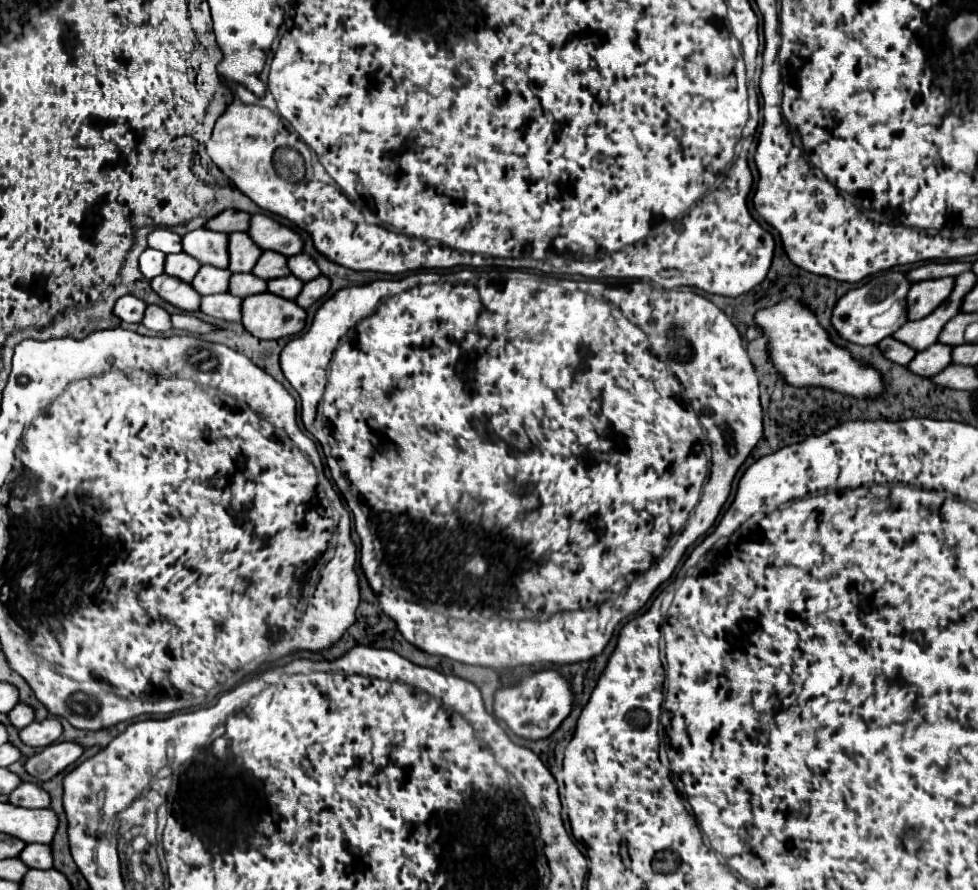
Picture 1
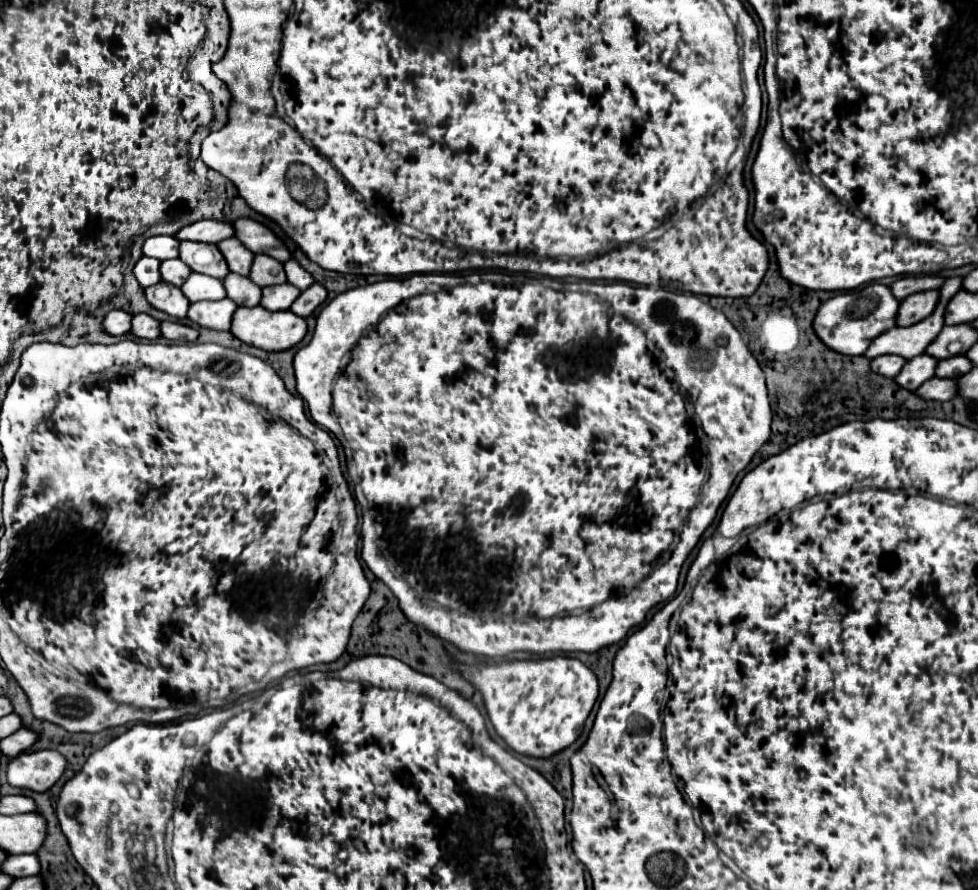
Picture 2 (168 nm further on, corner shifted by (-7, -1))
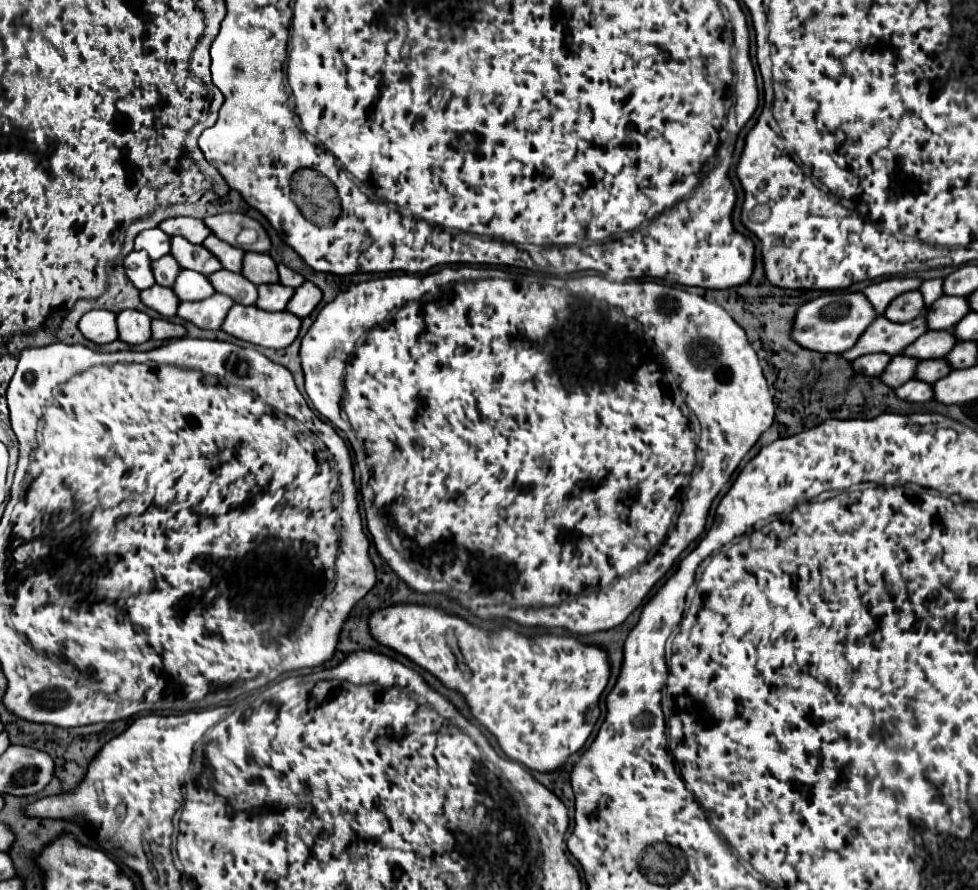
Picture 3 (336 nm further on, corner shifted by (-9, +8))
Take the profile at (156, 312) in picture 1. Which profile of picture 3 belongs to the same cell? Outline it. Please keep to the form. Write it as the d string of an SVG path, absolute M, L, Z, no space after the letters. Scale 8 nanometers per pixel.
M123 310L117 316L119 338L127 344L141 344L151 338L151 318L139 310Z

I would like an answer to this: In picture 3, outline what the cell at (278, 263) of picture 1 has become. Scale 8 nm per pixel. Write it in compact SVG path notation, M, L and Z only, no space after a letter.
M247 252L243 258L243 272L245 278L249 278L253 284L273 284L279 282L277 264L269 254L259 252Z

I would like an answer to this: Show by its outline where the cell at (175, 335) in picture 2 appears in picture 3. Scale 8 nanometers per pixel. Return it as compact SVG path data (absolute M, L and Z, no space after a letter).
M155 318L151 322L151 332L155 340L171 340L171 338L183 338L185 326L169 322L167 318Z

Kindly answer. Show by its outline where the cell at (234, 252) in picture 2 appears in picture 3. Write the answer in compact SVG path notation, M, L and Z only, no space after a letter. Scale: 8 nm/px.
M217 236L205 238L203 246L207 250L211 250L219 258L219 262L223 264L223 268L227 268L231 272L241 272L241 268L243 268L243 256L245 256L245 252L241 248L235 248L231 244L227 244L225 240L219 240Z

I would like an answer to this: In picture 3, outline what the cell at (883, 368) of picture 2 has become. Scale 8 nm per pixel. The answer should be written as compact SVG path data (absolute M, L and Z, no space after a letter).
M877 352L877 354L867 354L867 356L853 360L853 368L865 376L881 376L889 362L891 362L889 354Z

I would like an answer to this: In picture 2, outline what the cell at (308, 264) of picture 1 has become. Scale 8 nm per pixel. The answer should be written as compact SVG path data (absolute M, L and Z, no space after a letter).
M289 259L287 263L283 263L283 267L285 267L285 273L287 273L287 283L295 285L301 291L305 291L307 287L313 285L313 277L305 269L301 269L301 265L297 265L297 261Z

